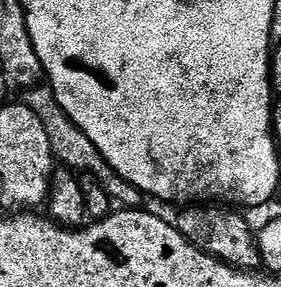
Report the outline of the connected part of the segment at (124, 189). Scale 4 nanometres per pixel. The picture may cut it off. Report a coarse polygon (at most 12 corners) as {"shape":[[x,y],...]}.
{"shape":[[51,86],[26,105],[42,120],[57,163],[104,185],[121,207],[142,207],[176,227],[180,210],[146,197],[70,120]]}

